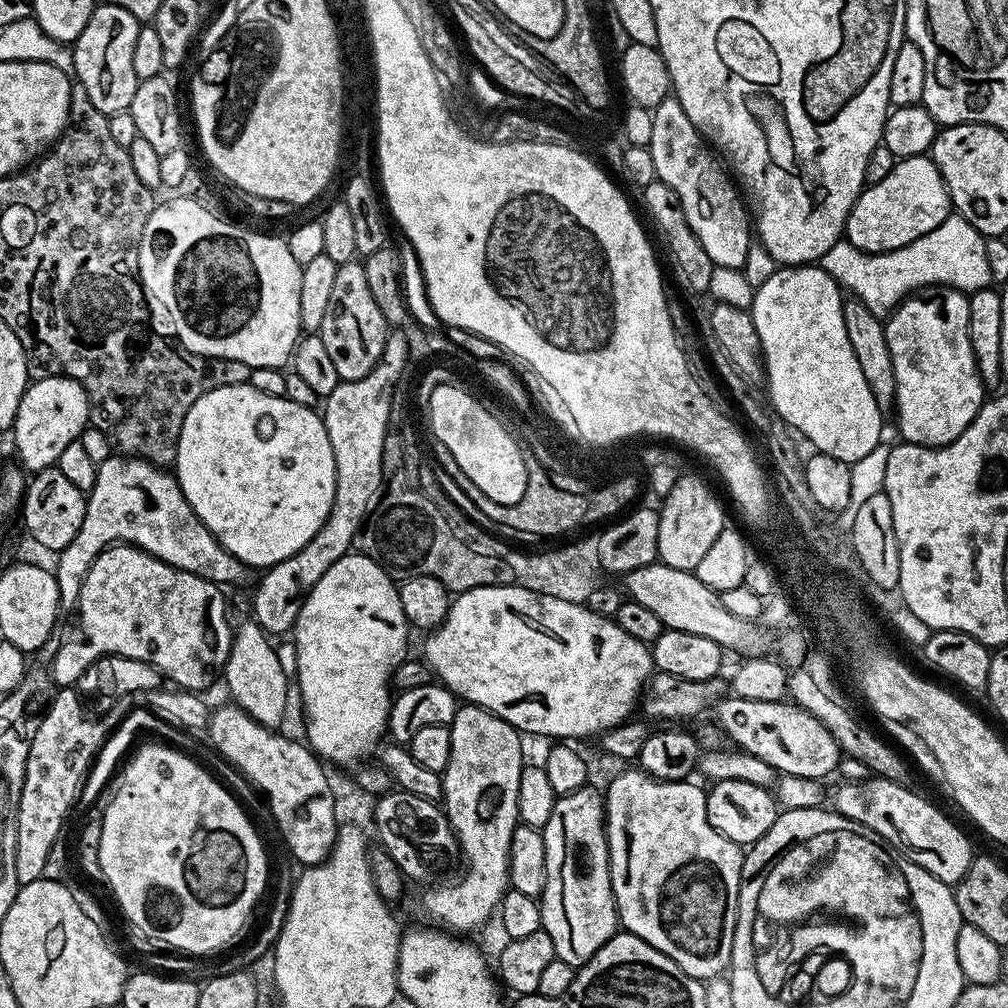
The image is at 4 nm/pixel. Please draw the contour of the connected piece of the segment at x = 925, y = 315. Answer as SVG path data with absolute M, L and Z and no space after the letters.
M933 286L906 297L897 308L893 308L884 320L886 346L890 346L890 358L894 368L896 383L896 428L900 431L899 439L910 444L921 444L927 448L941 448L943 444L954 442L966 426L978 414L981 404L986 399L986 385L980 379L976 368L976 355L970 342L970 310L968 296L957 288Z

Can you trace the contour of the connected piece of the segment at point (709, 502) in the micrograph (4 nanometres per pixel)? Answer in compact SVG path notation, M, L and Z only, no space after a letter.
M687 474L681 475L679 482L674 486L674 490L670 490L670 494L663 497L662 504L664 504L664 508L659 509L660 525L658 526L659 563L691 572L696 569L698 562L702 562L702 558L705 556L706 550L710 550L714 538L718 538L720 531L726 527L724 508L720 505L719 498L698 477L687 476Z

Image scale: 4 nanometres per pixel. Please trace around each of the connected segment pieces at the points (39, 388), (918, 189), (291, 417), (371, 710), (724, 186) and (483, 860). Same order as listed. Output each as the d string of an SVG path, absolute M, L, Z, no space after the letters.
M47 376L41 380L32 380L22 394L16 421L10 429L12 444L20 459L19 467L28 474L53 467L62 450L66 450L70 442L79 440L85 428L89 427L89 407L86 390L77 380L68 376Z
M927 155L905 156L897 159L894 170L890 170L890 174L886 174L886 178L882 178L882 182L869 184L860 193L860 197L856 199L850 210L848 220L844 223L844 236L863 252L898 250L902 246L922 238L922 234L930 234L930 230L942 226L942 222L952 211L952 199L948 197L944 179L940 171L936 169L934 161Z
M249 383L239 384L238 386L222 386L221 388L212 388L186 414L182 422L182 430L178 438L176 447L176 463L174 465L174 475L176 481L180 483L182 494L186 502L198 514L198 518L214 534L217 542L224 547L234 558L241 560L249 569L267 570L272 565L298 554L314 534L326 522L330 510L334 506L334 490L336 489L336 467L334 466L334 450L330 446L330 438L326 434L323 415L315 407L299 405L298 402L289 400L286 396L271 396L262 394L254 390Z
M349 554L338 558L338 562L334 562L334 566L330 566L330 570L326 570L326 574L322 574L322 578L318 578L316 585L308 592L308 597L304 599L304 605L298 614L294 629L294 643L298 654L294 684L295 687L296 684L300 687L300 700L304 703L304 728L308 731L306 744L321 761L329 762L328 760L333 760L336 764L356 766L367 761L371 757L368 755L372 751L373 755L381 747L382 741L385 739L383 736L386 736L388 732L388 715L392 709L394 699L394 692L390 685L396 675L396 668L409 655L408 632L410 633L410 625L406 614L402 610L402 598L400 597L397 581L389 576L386 570L382 570L382 566L378 566L378 562L374 562L369 556Z
M669 98L658 105L652 112L652 121L654 134L650 134L648 149L654 158L656 179L666 182L678 194L678 202L686 210L686 222L690 222L690 230L694 230L713 264L717 268L743 269L748 260L748 247L754 244L754 232L750 227L749 209L747 212L740 201L741 189L676 99Z
M477 704L457 707L450 727L450 762L442 774L442 807L460 846L464 877L453 884L440 882L429 887L432 889L420 904L433 925L453 934L468 934L464 932L475 933L484 919L499 909L500 899L510 887L508 851L520 818L518 778L526 767L526 759L520 745L521 733Z

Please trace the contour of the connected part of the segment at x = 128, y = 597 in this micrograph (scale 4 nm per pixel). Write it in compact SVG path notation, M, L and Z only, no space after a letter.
M121 542L119 544L113 544L111 548L104 548L98 554L98 558L94 558L94 562L90 566L90 570L86 574L86 578L80 587L78 597L78 609L80 608L80 636L74 637L73 640L66 641L65 644L61 643L59 647L57 647L56 655L53 656L50 661L53 685L75 685L80 675L102 656L125 656L131 660L146 662L152 665L165 681L171 682L181 690L187 690L197 694L203 693L205 691L203 688L210 687L215 680L218 680L221 673L223 673L226 662L228 661L228 655L232 649L234 628L233 625L228 625L228 616L224 613L224 592L225 589L213 580L207 580L198 574L190 574L186 570L178 570L174 566L170 566L166 562L154 558L148 552L136 548L133 544Z

